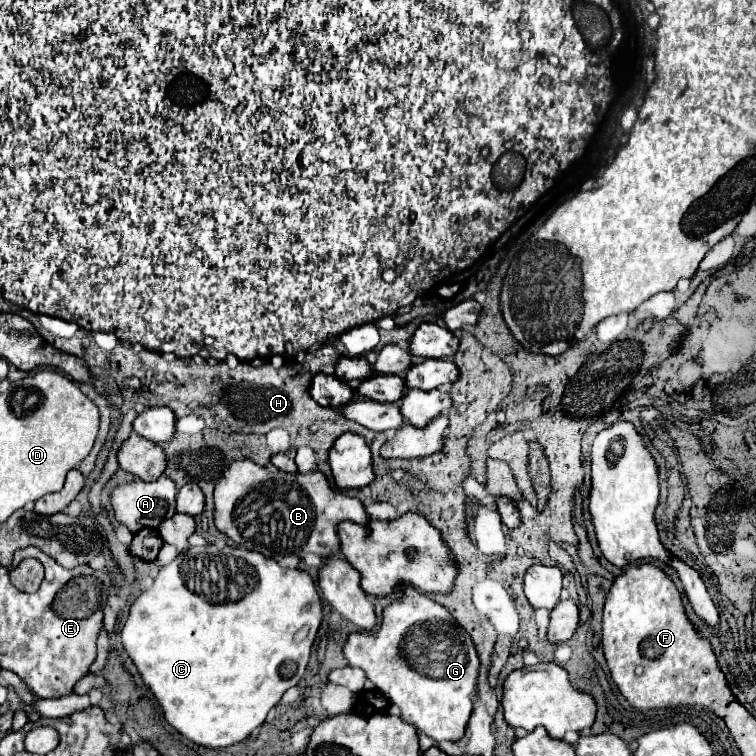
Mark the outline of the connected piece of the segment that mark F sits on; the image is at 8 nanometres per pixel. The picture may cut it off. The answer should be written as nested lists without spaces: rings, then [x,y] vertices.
[[[654,564],[632,566],[614,580],[604,606],[602,648],[612,680],[638,710],[702,706],[718,714],[734,700],[710,640],[686,616],[672,578]]]

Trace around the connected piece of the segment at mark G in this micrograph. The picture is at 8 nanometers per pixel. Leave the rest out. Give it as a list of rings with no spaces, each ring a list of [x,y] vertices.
[[[406,588],[400,600],[384,608],[382,624],[372,634],[360,632],[348,636],[348,642],[344,644],[344,656],[350,666],[356,666],[366,672],[368,680],[372,680],[376,688],[382,690],[394,705],[402,710],[402,720],[416,726],[420,734],[430,736],[436,742],[456,742],[464,736],[474,710],[472,694],[478,692],[476,684],[480,658],[468,632],[460,628],[460,624],[450,616],[450,612],[444,606],[436,604],[432,598],[414,588]]]

